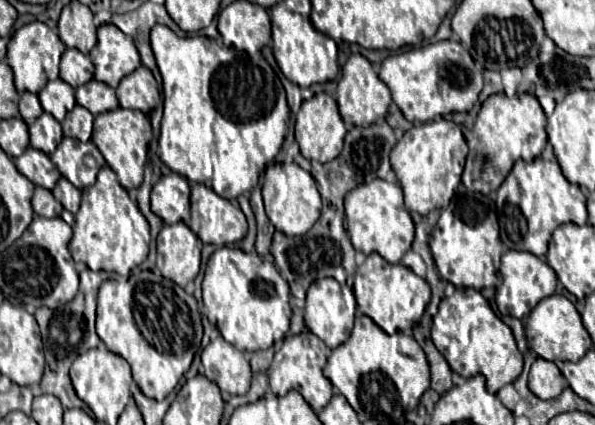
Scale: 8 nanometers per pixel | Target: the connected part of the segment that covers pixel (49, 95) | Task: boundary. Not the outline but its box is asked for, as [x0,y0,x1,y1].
[38,79,76,121]

